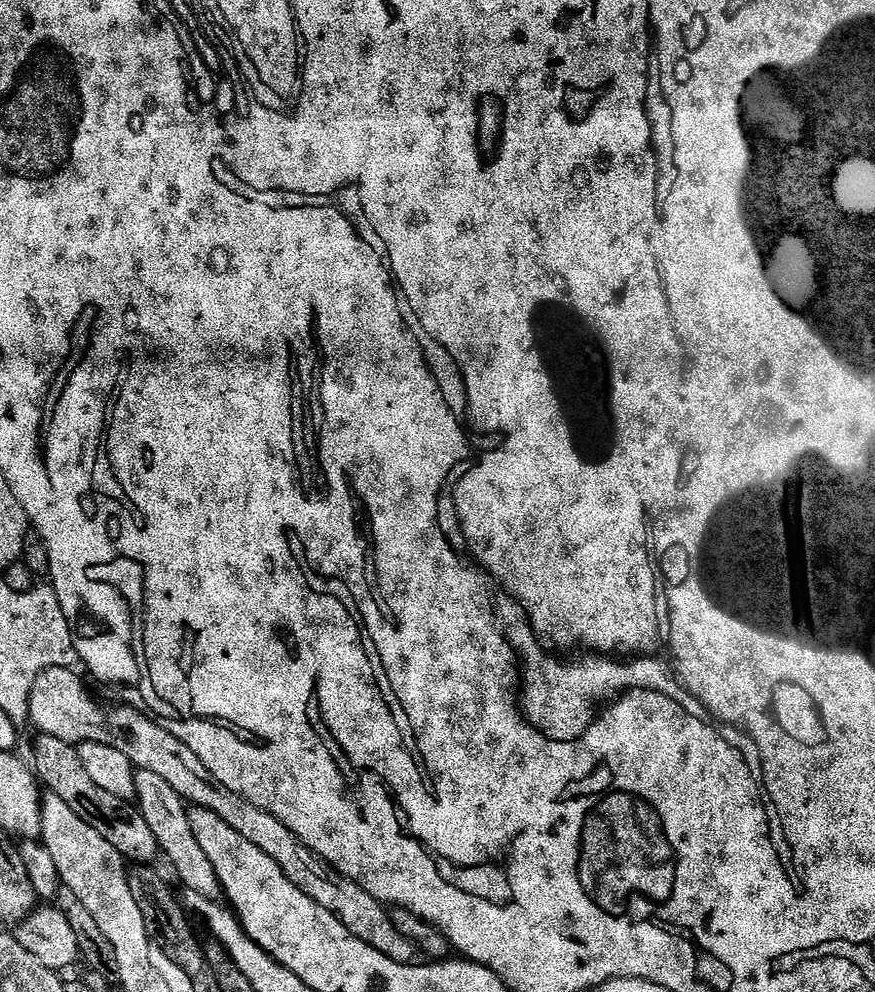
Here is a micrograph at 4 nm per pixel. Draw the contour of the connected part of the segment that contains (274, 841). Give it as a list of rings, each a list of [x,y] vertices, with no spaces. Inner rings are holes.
[[[51,668],[44,672],[28,703],[30,720],[36,723],[37,733],[62,738],[62,742],[73,746],[102,744],[122,750],[122,754],[126,754],[126,758],[130,758],[137,769],[166,778],[166,782],[170,782],[170,786],[174,786],[176,793],[189,805],[218,814],[226,823],[234,826],[238,834],[254,842],[258,850],[270,854],[270,858],[278,862],[286,878],[290,878],[298,890],[318,902],[318,906],[333,912],[352,933],[362,938],[362,942],[374,946],[386,954],[386,958],[394,958],[394,962],[410,964],[417,959],[417,944],[406,938],[398,926],[394,926],[385,905],[373,898],[358,882],[346,878],[335,866],[314,854],[314,850],[304,845],[281,820],[274,818],[274,814],[254,806],[254,802],[242,798],[242,794],[234,794],[234,790],[224,786],[206,768],[206,762],[202,762],[202,758],[198,758],[190,746],[186,746],[159,719],[136,708],[107,708],[99,704],[92,697],[91,690],[84,685],[83,678],[72,668]]]

